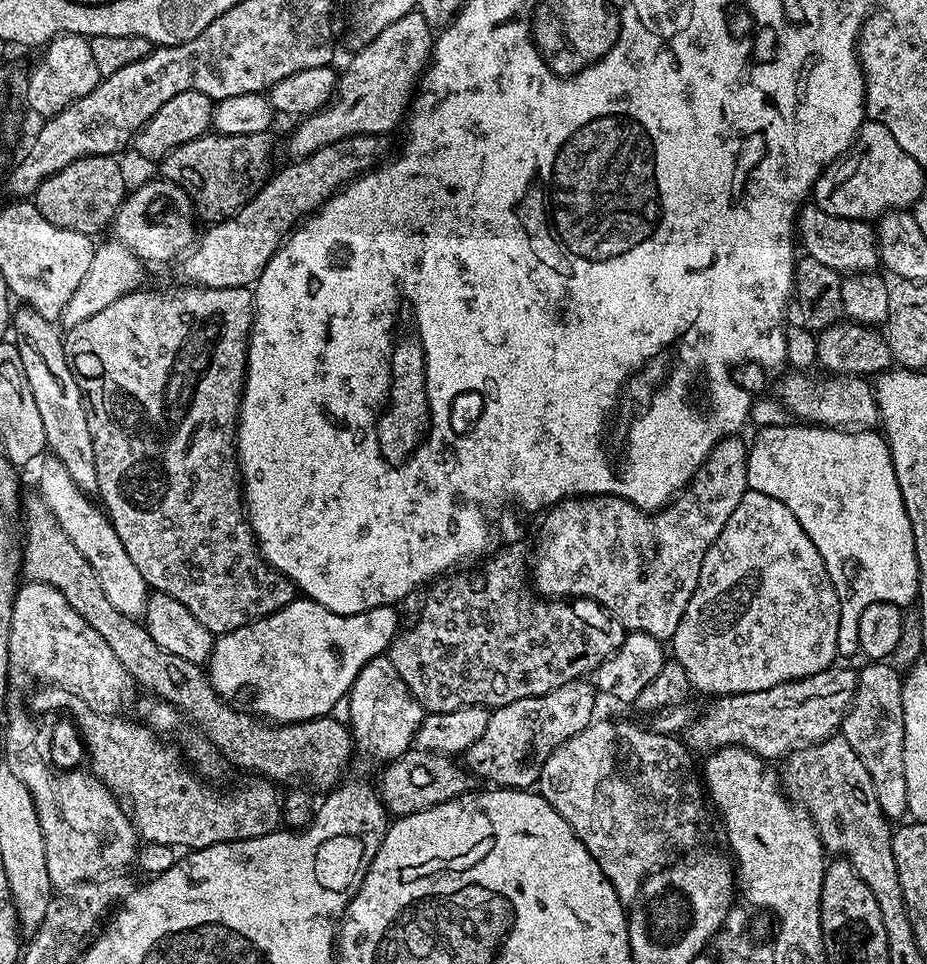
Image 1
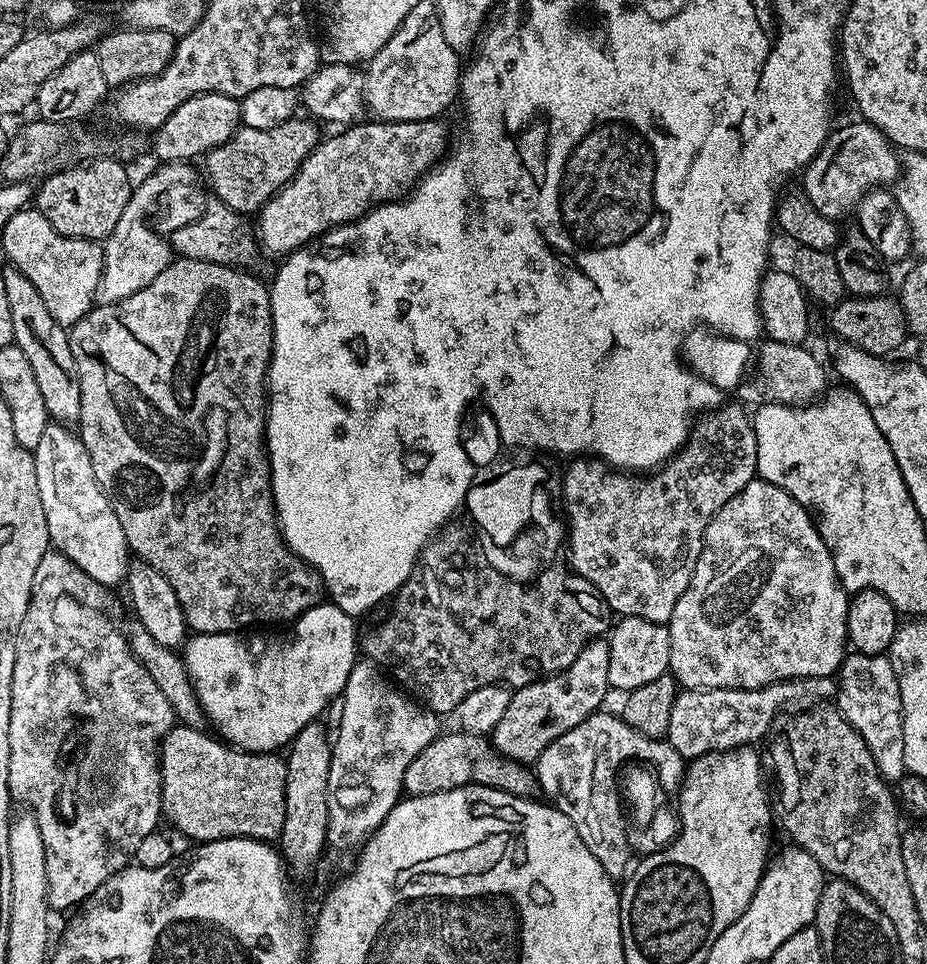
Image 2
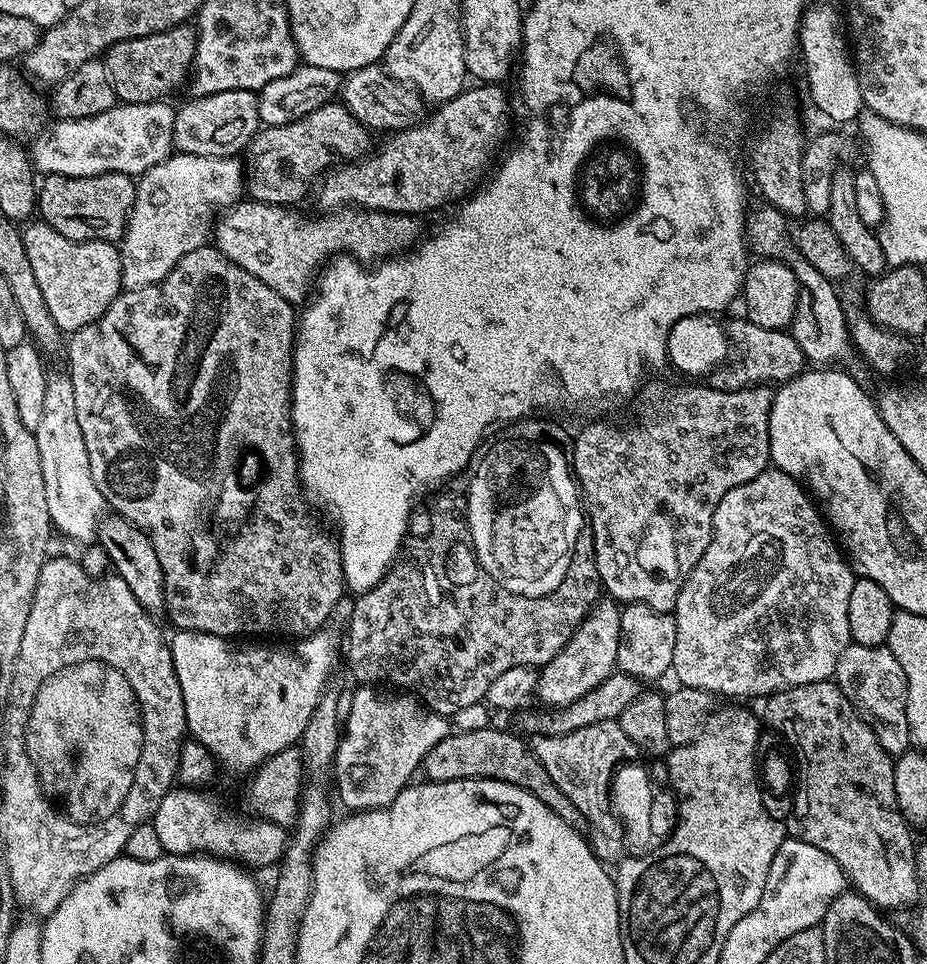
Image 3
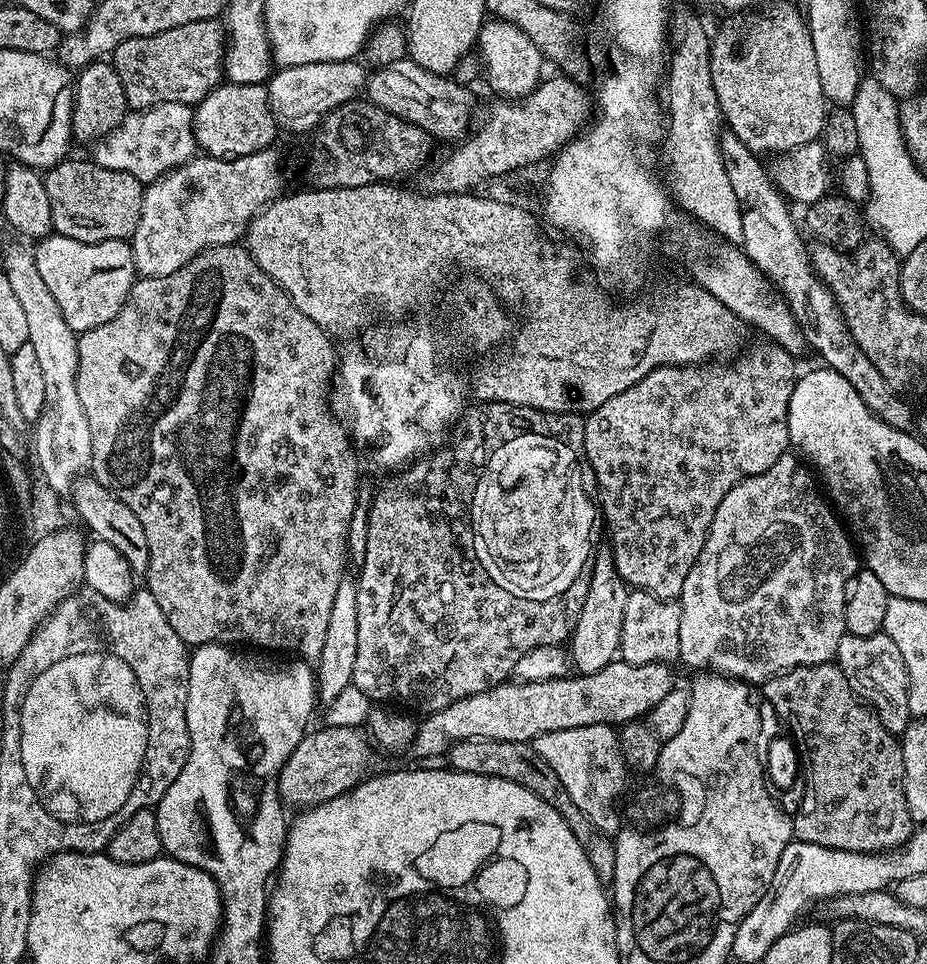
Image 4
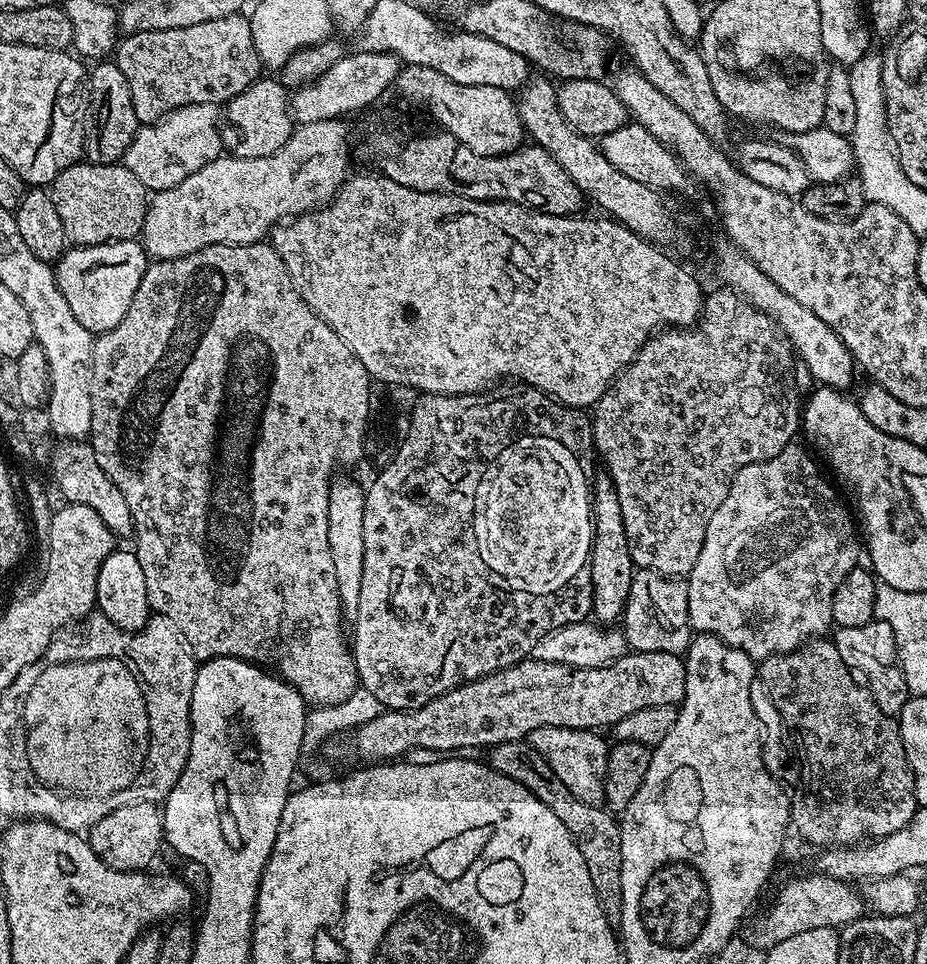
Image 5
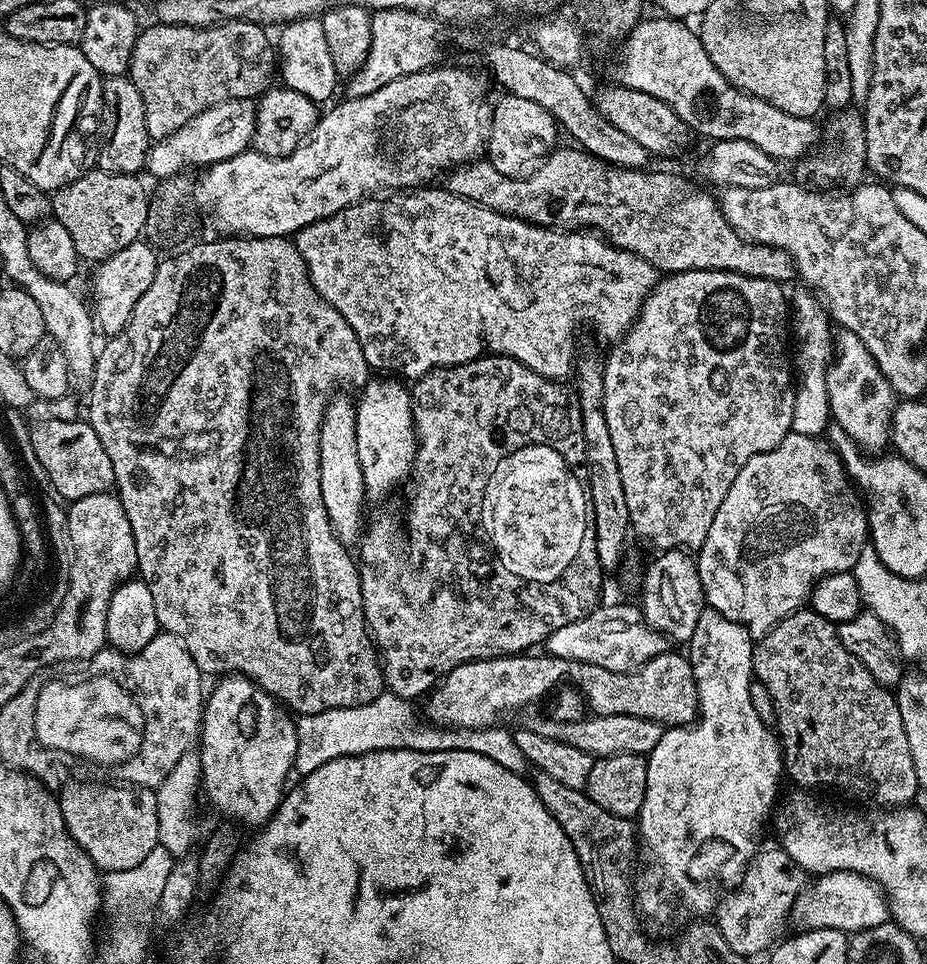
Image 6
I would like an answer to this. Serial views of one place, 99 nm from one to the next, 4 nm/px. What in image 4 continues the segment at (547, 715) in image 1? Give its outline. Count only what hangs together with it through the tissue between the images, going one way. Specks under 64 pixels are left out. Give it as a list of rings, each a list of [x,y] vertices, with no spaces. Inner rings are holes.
[[[611,547],[599,548],[595,549],[590,560],[592,573],[588,576],[588,589],[585,590],[584,596],[582,592],[582,599],[579,601],[578,611],[574,616],[574,627],[570,637],[570,645],[572,644],[572,652],[570,648],[570,664],[573,669],[576,668],[575,671],[581,676],[594,674],[617,659],[620,650],[620,639],[622,638],[622,618],[626,614],[626,602],[630,591],[628,584],[618,574],[618,570],[614,566]]]

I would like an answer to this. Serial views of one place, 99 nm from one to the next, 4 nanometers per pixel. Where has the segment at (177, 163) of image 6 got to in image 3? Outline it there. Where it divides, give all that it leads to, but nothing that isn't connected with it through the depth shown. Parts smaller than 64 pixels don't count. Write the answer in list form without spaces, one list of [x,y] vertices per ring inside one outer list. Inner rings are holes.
[[[155,100],[141,104],[120,102],[115,108],[90,118],[57,119],[52,129],[49,127],[41,131],[31,141],[32,167],[44,176],[82,178],[117,172],[139,178],[146,170],[173,155],[175,117],[176,108],[173,105],[168,105],[164,100]]]

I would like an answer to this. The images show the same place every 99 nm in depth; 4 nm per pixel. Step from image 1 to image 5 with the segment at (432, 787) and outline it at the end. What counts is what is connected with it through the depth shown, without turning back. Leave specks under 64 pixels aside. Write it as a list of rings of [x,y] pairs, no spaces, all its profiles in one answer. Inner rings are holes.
[[[511,740],[501,744],[493,744],[486,752],[486,763],[495,772],[506,774],[506,778],[514,778],[534,798],[538,798],[562,821],[562,826],[570,830],[578,850],[582,850],[582,858],[586,858],[586,866],[590,870],[590,878],[594,882],[594,890],[598,894],[600,904],[608,919],[616,922],[620,918],[620,826],[617,817],[603,807],[582,802],[570,790],[566,790],[562,778],[550,770],[546,758],[538,754],[524,740]]]

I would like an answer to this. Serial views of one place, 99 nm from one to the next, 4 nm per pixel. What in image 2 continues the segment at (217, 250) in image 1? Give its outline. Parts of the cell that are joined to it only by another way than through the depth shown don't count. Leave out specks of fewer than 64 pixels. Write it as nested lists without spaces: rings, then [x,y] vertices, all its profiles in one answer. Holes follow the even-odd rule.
[[[375,118],[369,119],[369,124],[365,122],[357,122],[351,126],[345,127],[337,136],[321,139],[320,143],[316,145],[315,150],[307,156],[302,162],[302,166],[294,174],[294,178],[288,184],[276,189],[276,192],[267,202],[260,208],[258,219],[260,221],[254,224],[255,231],[258,233],[258,244],[261,249],[264,248],[272,256],[280,256],[279,258],[287,257],[289,252],[297,252],[299,248],[305,247],[317,238],[329,232],[330,229],[337,224],[351,224],[364,216],[372,208],[378,204],[388,204],[391,200],[402,200],[409,192],[415,188],[416,184],[422,179],[433,166],[440,163],[442,157],[445,155],[446,149],[450,144],[450,132],[444,129],[444,120],[437,118],[435,120],[378,120]]]

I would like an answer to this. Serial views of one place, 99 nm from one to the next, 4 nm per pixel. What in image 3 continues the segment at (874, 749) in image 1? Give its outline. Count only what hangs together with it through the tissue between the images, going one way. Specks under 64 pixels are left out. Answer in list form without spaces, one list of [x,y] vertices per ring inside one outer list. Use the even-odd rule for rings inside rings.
[[[849,644],[846,650],[842,650],[842,658],[838,658],[834,679],[849,702],[874,721],[872,729],[882,750],[886,750],[894,758],[909,751],[910,737],[906,722],[908,679],[898,658],[894,658],[894,654],[888,647]]]

